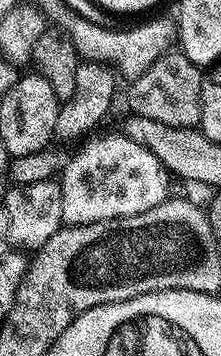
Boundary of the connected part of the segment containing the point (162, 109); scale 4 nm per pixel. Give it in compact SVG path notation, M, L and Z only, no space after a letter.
M169 51L150 67L146 67L142 75L131 78L128 105L137 117L166 123L166 127L195 129L200 124L200 92L203 82L201 66L190 63L190 59L186 59L182 52Z

